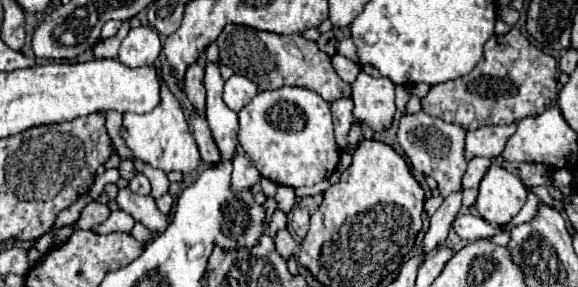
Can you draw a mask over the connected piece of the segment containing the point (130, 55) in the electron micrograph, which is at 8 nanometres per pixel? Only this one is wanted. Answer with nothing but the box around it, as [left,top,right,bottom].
[119,26,161,68]

